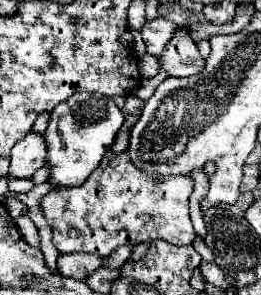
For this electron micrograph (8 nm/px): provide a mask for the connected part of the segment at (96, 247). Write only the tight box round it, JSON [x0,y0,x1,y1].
[40,152,196,256]

